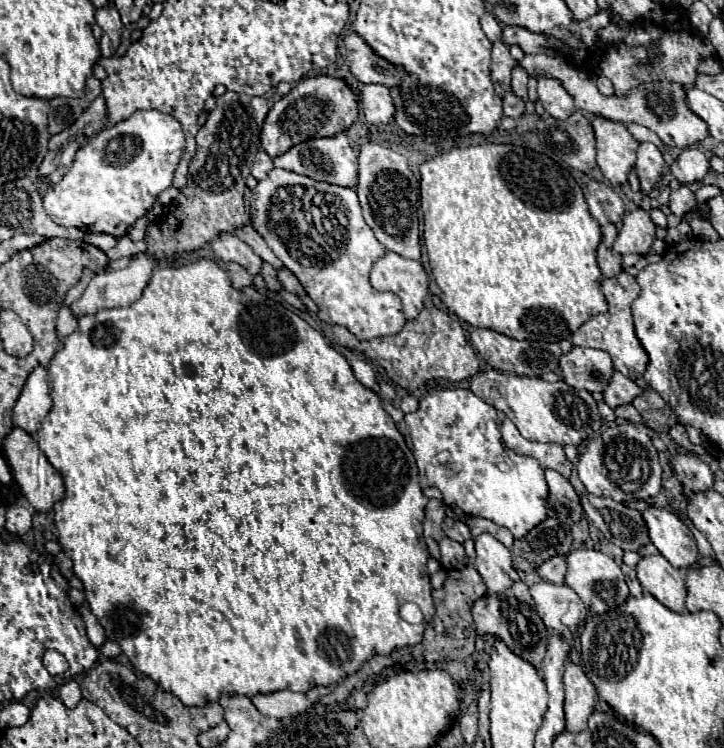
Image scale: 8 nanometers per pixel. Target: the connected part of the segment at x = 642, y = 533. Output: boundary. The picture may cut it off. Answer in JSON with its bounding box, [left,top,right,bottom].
[580,492,648,550]

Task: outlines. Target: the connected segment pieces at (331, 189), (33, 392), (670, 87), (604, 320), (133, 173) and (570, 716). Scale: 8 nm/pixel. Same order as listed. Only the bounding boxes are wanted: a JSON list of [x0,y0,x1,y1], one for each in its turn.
[[252,168,406,340],[12,366,52,436],[520,54,708,148],[572,272,648,380],[44,110,184,238],[564,662,596,732]]

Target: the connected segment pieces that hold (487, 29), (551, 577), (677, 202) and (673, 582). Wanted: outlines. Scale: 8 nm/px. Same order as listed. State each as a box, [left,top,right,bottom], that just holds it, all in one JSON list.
[[480,12,502,42],[538,556,566,584],[668,186,696,216],[636,554,686,612]]

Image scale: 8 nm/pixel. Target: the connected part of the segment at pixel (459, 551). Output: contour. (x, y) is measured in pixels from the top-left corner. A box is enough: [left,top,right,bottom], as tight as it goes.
[440,536,468,568]

